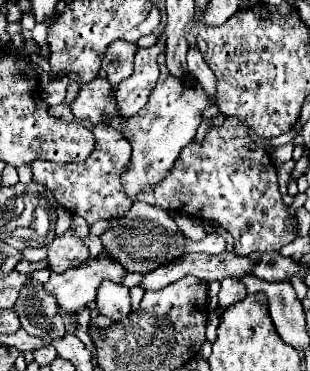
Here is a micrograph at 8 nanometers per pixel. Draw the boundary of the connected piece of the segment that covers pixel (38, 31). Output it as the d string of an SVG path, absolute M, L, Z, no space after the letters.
M44 21L42 23L35 24L32 33L32 39L39 45L41 48L39 54L44 58L47 58L49 55L49 47L47 41L47 29L49 26L49 21Z

